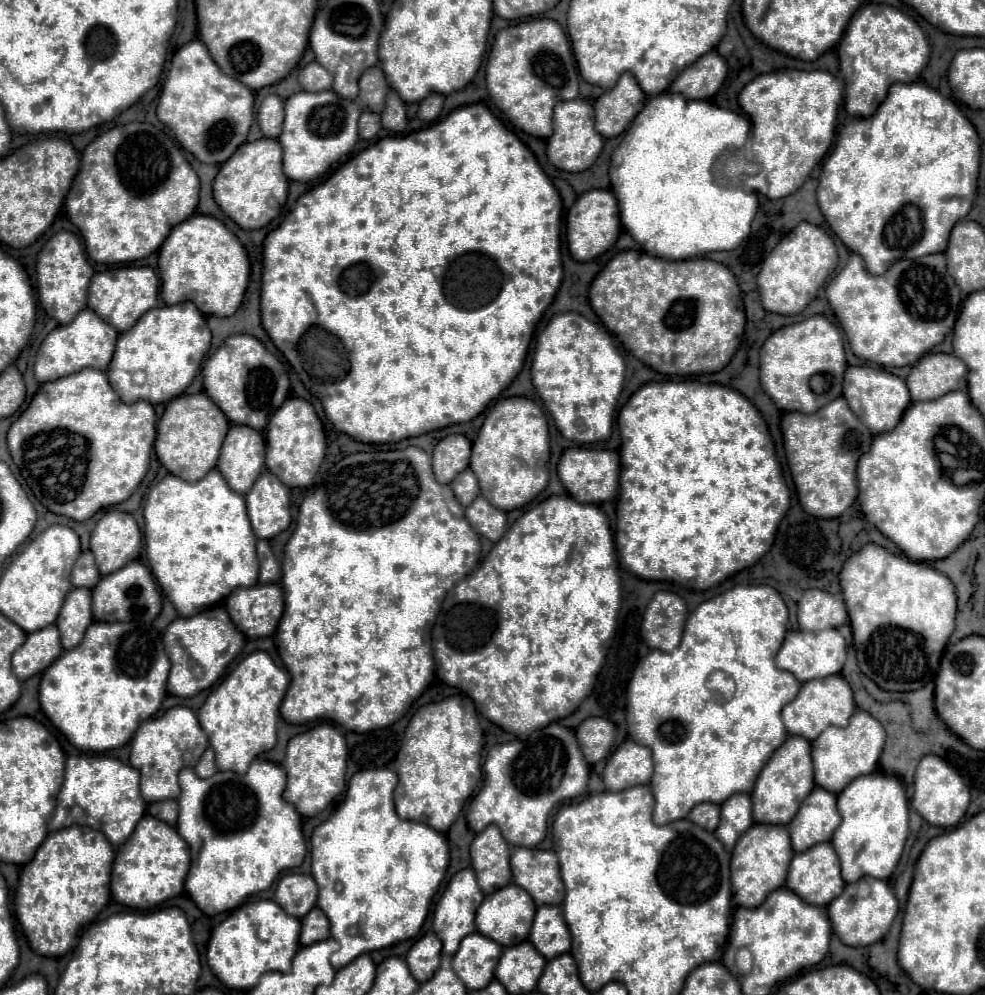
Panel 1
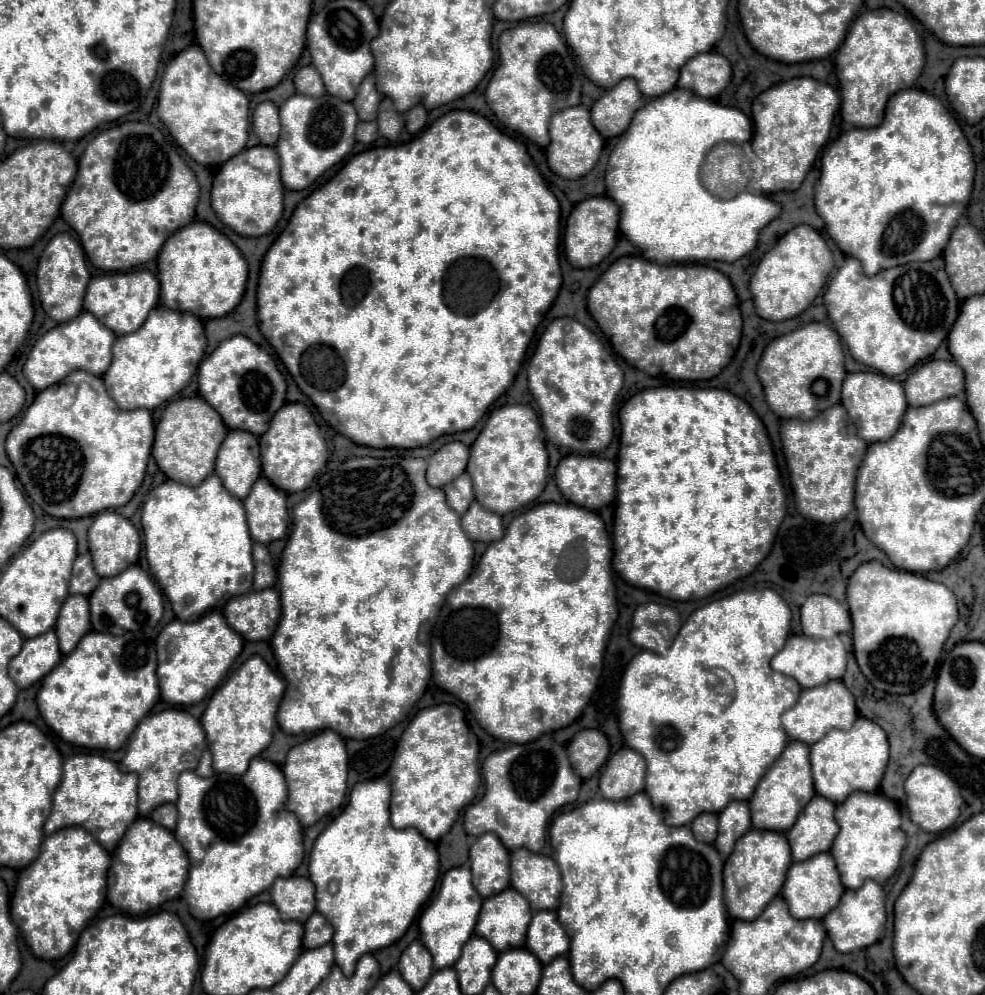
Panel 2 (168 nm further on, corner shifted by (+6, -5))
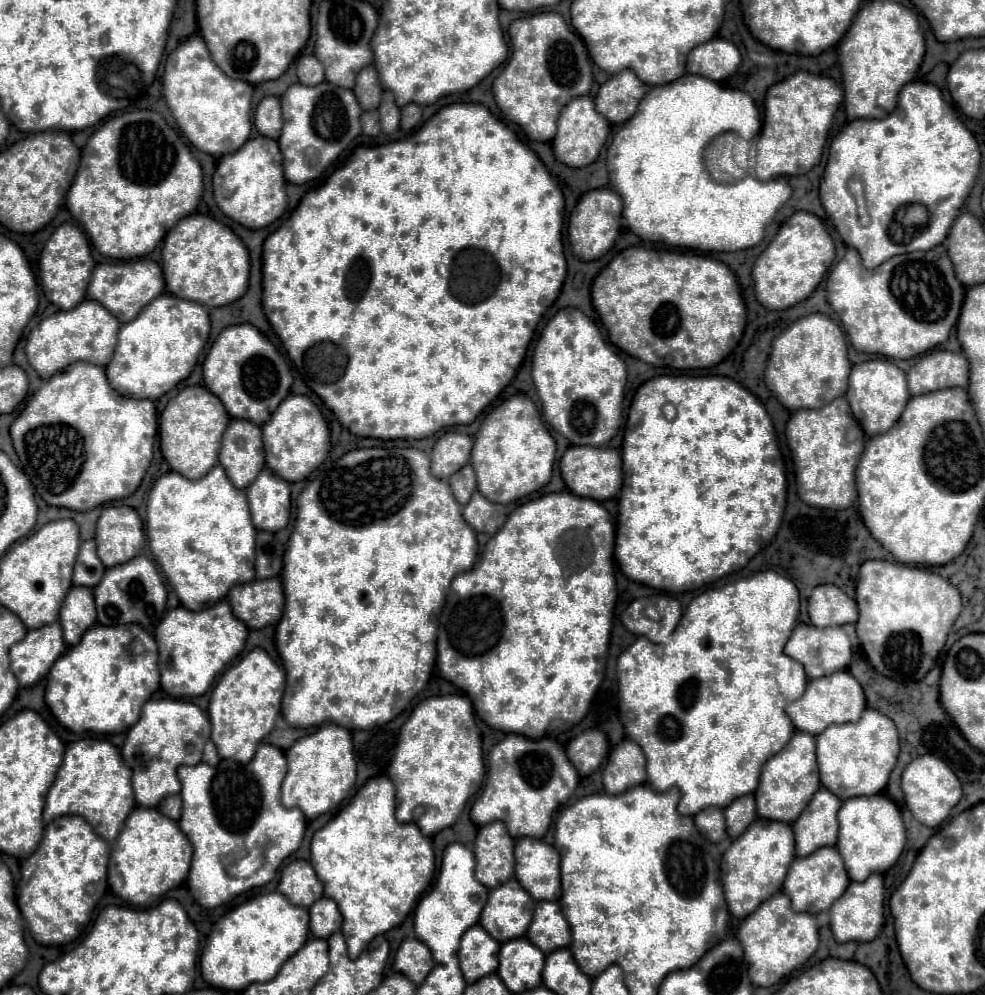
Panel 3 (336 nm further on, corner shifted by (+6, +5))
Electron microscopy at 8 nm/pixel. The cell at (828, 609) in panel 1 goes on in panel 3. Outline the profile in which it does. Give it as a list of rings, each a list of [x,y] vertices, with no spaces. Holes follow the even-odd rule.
[[[821,584],[813,588],[807,610],[809,610],[811,624],[817,628],[857,622],[855,600],[833,584]]]

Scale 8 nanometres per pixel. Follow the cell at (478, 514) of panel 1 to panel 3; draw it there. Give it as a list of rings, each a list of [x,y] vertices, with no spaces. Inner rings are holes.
[[[475,492],[469,500],[469,504],[463,508],[463,518],[473,526],[477,532],[485,534],[495,534],[507,518],[505,506],[489,502],[485,496]]]

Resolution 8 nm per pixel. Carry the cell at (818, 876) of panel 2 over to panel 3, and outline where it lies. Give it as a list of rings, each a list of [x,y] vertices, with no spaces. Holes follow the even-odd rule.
[[[823,846],[815,850],[813,854],[805,858],[795,858],[789,866],[789,872],[785,876],[783,890],[789,894],[793,902],[793,910],[797,912],[809,912],[809,914],[819,914],[821,910],[827,910],[843,892],[845,886],[849,884],[849,876],[845,872],[845,866],[841,862],[841,856],[833,846]]]

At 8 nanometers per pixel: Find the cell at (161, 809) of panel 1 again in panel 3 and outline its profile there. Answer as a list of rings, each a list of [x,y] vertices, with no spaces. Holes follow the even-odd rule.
[[[173,794],[173,796],[167,796],[159,802],[157,810],[161,810],[165,816],[169,816],[171,820],[177,820],[181,816],[181,796],[179,794]]]

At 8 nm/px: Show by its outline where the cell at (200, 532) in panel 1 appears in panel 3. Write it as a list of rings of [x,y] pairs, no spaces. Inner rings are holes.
[[[215,464],[203,478],[189,480],[177,472],[163,474],[151,488],[147,500],[147,541],[153,560],[165,572],[181,604],[189,610],[201,610],[223,600],[231,586],[255,578],[255,526],[251,522],[247,496],[235,488],[223,466]]]

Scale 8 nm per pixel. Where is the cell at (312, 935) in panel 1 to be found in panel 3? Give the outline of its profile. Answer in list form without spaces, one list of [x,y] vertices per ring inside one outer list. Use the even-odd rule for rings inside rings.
[[[329,898],[317,900],[309,908],[309,914],[311,914],[309,930],[315,938],[329,938],[331,934],[341,930],[341,912],[333,900]]]

